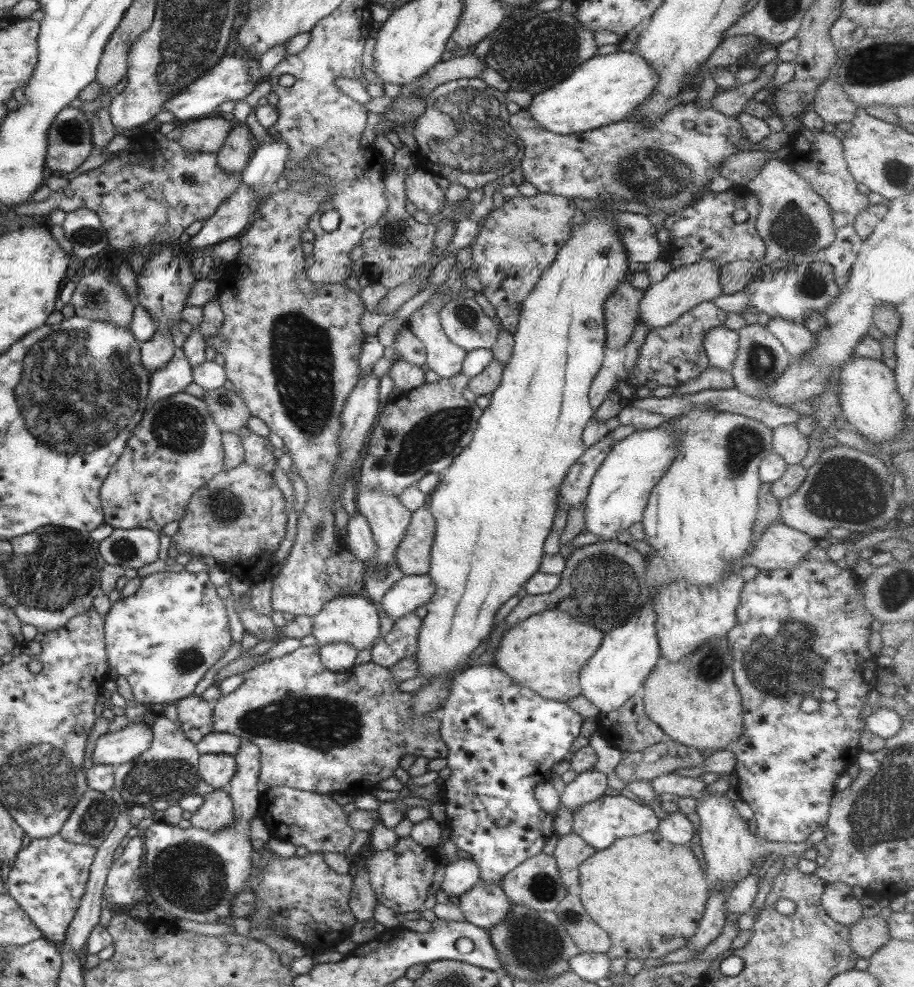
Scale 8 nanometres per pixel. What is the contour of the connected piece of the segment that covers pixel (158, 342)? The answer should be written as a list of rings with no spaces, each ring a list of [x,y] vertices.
[[[156,332],[152,340],[140,343],[141,361],[150,374],[165,367],[169,360],[178,352],[173,338],[164,332]]]

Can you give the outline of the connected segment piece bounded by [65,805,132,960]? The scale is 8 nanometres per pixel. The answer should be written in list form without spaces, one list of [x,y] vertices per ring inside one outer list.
[[[129,805],[125,806],[124,810],[120,812],[120,816],[118,816],[114,829],[111,830],[108,838],[106,838],[100,846],[97,846],[97,853],[95,854],[93,863],[91,864],[88,880],[85,882],[86,888],[84,894],[82,895],[76,914],[74,915],[70,926],[67,928],[67,933],[65,934],[65,943],[68,946],[71,946],[70,952],[72,952],[72,954],[76,954],[76,956],[79,956],[82,960],[85,957],[86,941],[88,940],[92,929],[99,924],[104,887],[107,883],[108,871],[111,869],[113,861],[115,860],[114,852],[116,852],[116,848],[120,846],[122,838],[124,838],[124,836],[128,836],[128,830],[132,828],[128,813],[130,813]]]

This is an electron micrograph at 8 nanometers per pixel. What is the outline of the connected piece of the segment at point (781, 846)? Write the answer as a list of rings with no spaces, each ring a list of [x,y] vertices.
[[[708,793],[703,797],[700,796],[694,819],[697,822],[697,833],[701,840],[700,845],[706,862],[706,874],[712,882],[710,886],[719,893],[729,892],[737,882],[740,882],[750,872],[754,862],[762,856],[775,852],[779,856],[796,856],[796,858],[802,859],[806,850],[811,847],[817,849],[817,844],[813,845],[808,841],[777,843],[761,840],[750,832],[747,822],[739,816],[739,812],[734,807],[734,801],[725,794],[718,796]]]

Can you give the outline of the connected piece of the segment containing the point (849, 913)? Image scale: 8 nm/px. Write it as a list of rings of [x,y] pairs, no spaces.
[[[827,883],[821,903],[828,916],[837,923],[850,926],[862,916],[862,905],[852,893],[852,887],[844,883]]]

